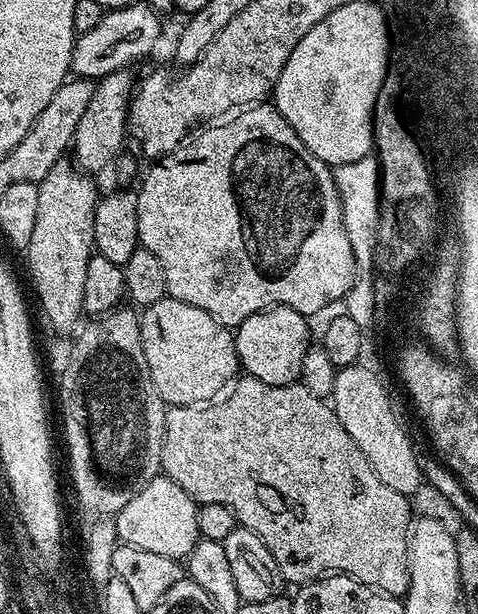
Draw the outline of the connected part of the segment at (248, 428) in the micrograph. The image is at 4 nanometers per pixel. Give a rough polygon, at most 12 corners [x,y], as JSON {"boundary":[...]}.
{"boundary":[[168,407],[161,472],[280,577],[406,597],[412,501],[334,407]]}

